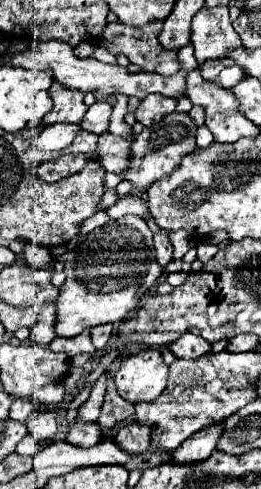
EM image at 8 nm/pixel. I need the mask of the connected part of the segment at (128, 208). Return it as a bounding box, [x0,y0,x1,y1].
[107,194,160,233]

